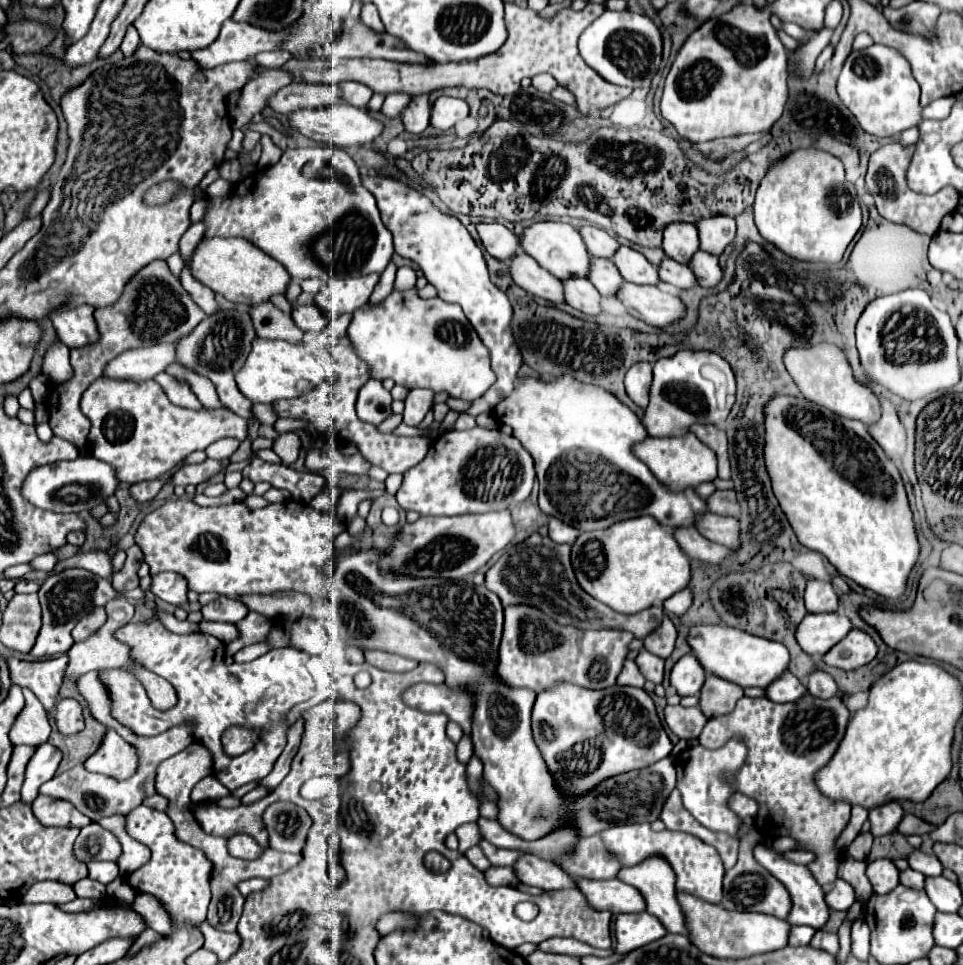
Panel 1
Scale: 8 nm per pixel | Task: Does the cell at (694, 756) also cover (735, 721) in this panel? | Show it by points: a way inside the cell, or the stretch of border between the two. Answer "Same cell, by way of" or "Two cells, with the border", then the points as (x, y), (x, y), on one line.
Two cells, with the border (700, 744), (703, 745), (703, 747), (707, 747), (707, 749), (716, 749), (722, 747), (724, 741)

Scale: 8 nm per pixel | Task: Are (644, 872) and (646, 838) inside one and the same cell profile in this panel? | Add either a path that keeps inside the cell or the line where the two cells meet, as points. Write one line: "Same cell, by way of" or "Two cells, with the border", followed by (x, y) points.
Two cells, with the border (622, 868), (635, 867), (635, 865), (643, 863), (643, 861), (651, 857), (663, 858), (675, 872), (676, 892), (678, 894)

